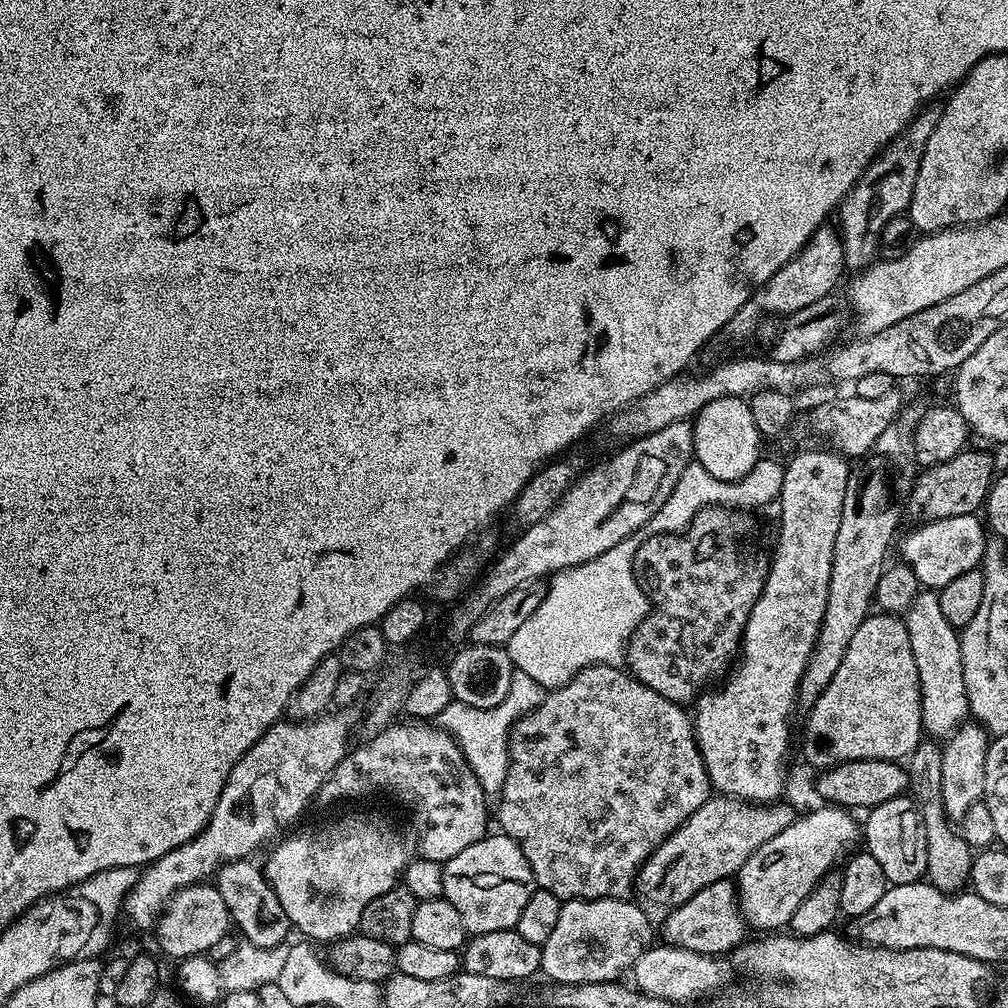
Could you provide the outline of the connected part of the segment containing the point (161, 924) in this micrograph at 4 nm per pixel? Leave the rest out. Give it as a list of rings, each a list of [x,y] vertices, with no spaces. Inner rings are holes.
[[[215,883],[187,884],[185,888],[178,889],[156,921],[155,932],[160,939],[161,950],[168,956],[185,958],[211,953],[214,942],[218,942],[230,932],[228,910]]]

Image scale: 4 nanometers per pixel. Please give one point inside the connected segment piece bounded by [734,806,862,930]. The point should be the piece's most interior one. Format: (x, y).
(776, 879)

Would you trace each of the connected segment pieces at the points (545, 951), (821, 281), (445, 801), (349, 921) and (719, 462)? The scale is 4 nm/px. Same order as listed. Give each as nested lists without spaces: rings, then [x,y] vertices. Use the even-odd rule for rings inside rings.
[[[609,898],[606,900],[566,900],[561,903],[560,913],[558,914],[558,926],[554,926],[554,930],[550,933],[550,938],[546,938],[540,950],[540,967],[543,975],[548,975],[549,981],[557,984],[601,984],[607,980],[615,981],[617,978],[629,971],[632,963],[635,962],[643,952],[653,943],[652,940],[652,924],[648,921],[648,916],[636,904],[631,904],[628,898]]]
[[[825,226],[817,230],[800,248],[800,252],[782,270],[776,273],[764,283],[762,291],[753,292],[751,298],[742,302],[738,314],[726,322],[722,330],[722,337],[728,344],[744,344],[753,339],[753,332],[760,322],[768,315],[776,315],[783,318],[794,315],[798,310],[818,302],[818,298],[826,298],[837,290],[836,283],[840,275],[845,275],[844,266],[844,242],[840,238],[839,231],[835,227]]]
[[[393,722],[381,732],[369,735],[365,744],[357,748],[355,745],[326,778],[319,790],[318,800],[319,803],[332,804],[335,800],[356,800],[359,796],[376,796],[381,792],[397,800],[412,815],[412,828],[416,831],[415,851],[431,860],[443,862],[454,858],[454,854],[462,854],[466,846],[474,846],[474,842],[478,842],[489,831],[490,808],[488,812],[488,804],[484,801],[486,793],[474,770],[470,770],[456,739],[447,730],[428,722],[400,723]]]
[[[352,812],[349,816],[328,820],[317,828],[308,828],[289,840],[283,840],[269,854],[268,865],[264,864],[262,869],[274,894],[278,896],[291,927],[304,935],[301,937],[312,942],[335,942],[353,935],[359,929],[362,910],[366,910],[366,906],[370,906],[370,902],[374,902],[378,894],[386,894],[386,890],[397,887],[410,859],[409,841],[407,844],[400,837],[399,830],[391,828],[384,820],[367,816],[364,812]]]
[[[714,398],[714,402],[702,406],[701,412],[696,413],[694,418],[691,425],[695,463],[710,470],[714,478],[726,482],[741,480],[746,474],[750,474],[751,465],[758,459],[758,453],[756,453],[758,433],[754,426],[754,414],[750,414],[748,409],[748,400]]]

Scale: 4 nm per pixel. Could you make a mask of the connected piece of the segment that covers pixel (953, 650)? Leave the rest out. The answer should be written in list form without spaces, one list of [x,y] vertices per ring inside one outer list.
[[[922,590],[902,616],[906,634],[910,634],[910,650],[914,650],[914,666],[918,666],[920,683],[920,723],[933,741],[944,742],[969,719],[966,678],[962,674],[960,632],[946,622],[939,595]]]

